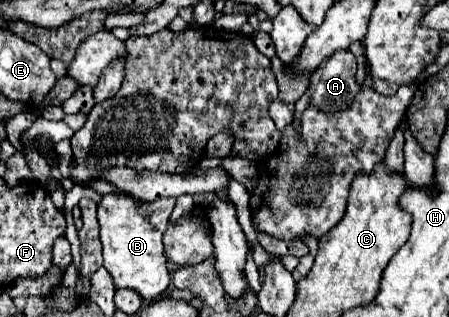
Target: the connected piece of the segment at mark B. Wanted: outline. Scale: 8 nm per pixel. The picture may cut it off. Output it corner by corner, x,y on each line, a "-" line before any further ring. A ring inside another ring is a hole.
126,193
102,195
98,205
100,241
104,247
104,267
114,277
118,289
134,289
142,299
152,301
162,295
170,285
166,269
166,255
162,245
162,233
168,227
168,217
176,199
158,199
154,203
138,203

